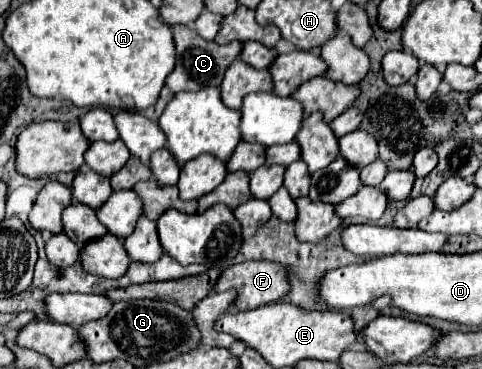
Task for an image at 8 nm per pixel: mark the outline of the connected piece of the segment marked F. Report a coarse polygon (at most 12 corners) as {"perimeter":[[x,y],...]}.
{"perimeter":[[274,261],[230,265],[214,291],[256,309],[290,291],[290,269]]}

